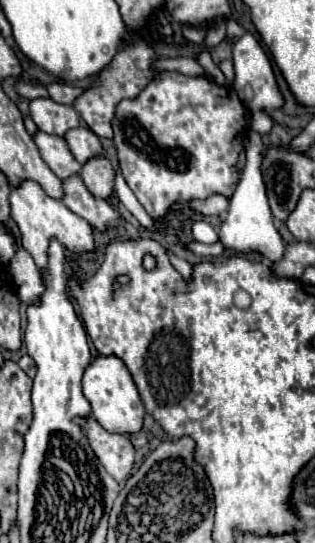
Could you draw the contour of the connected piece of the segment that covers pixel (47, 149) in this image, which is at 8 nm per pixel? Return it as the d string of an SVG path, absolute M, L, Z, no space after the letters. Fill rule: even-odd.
M38 131L34 135L34 141L36 141L36 145L40 149L40 155L46 161L46 165L60 179L68 179L72 175L80 175L82 165L74 159L74 155L70 153L70 147L66 145L66 141L62 137L54 137L54 135Z

